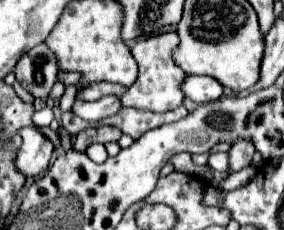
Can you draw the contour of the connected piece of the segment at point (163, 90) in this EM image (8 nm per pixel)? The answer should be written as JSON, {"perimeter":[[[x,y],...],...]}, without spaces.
{"perimeter":[[[161,32],[149,38],[139,38],[135,42],[131,54],[139,64],[139,76],[135,84],[129,86],[127,92],[119,98],[121,106],[133,106],[133,108],[143,108],[153,112],[169,112],[183,104],[185,96],[181,92],[181,80],[185,80],[187,74],[173,60],[173,48],[177,48],[177,44],[179,44],[177,32]]]}

